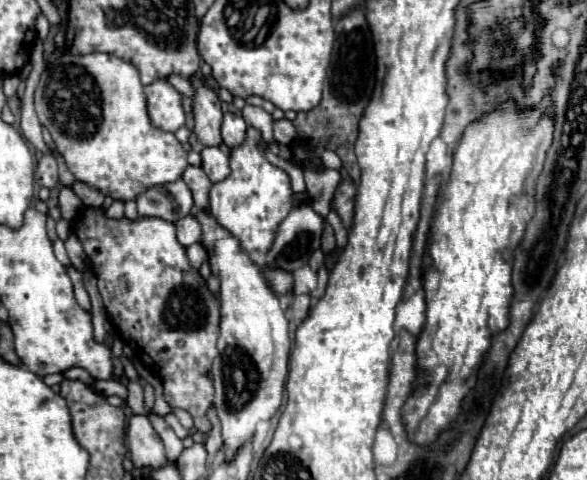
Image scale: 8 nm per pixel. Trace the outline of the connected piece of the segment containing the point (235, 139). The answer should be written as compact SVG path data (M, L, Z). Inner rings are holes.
M225 113L221 135L223 135L223 143L227 147L231 147L231 149L239 147L245 141L245 131L247 131L247 123L245 123L245 119L241 115Z

